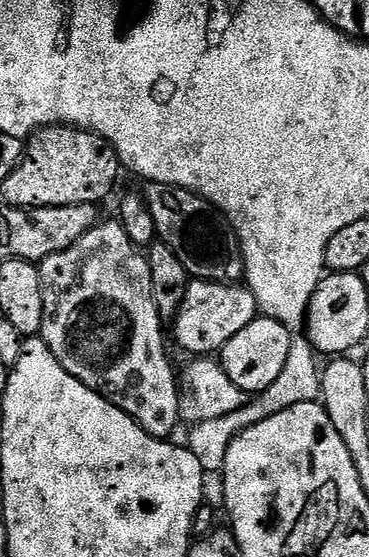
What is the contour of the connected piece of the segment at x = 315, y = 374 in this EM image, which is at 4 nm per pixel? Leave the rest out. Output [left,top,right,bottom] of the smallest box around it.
[188,332,321,475]

